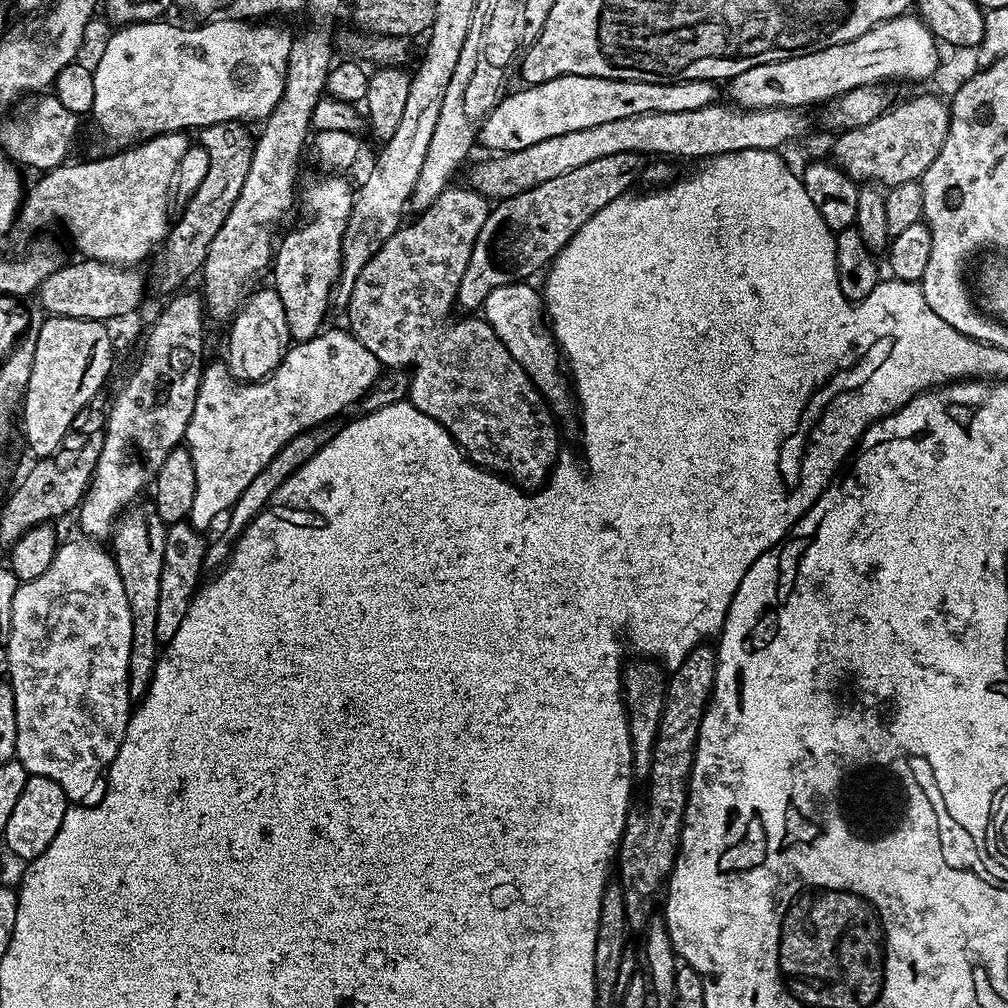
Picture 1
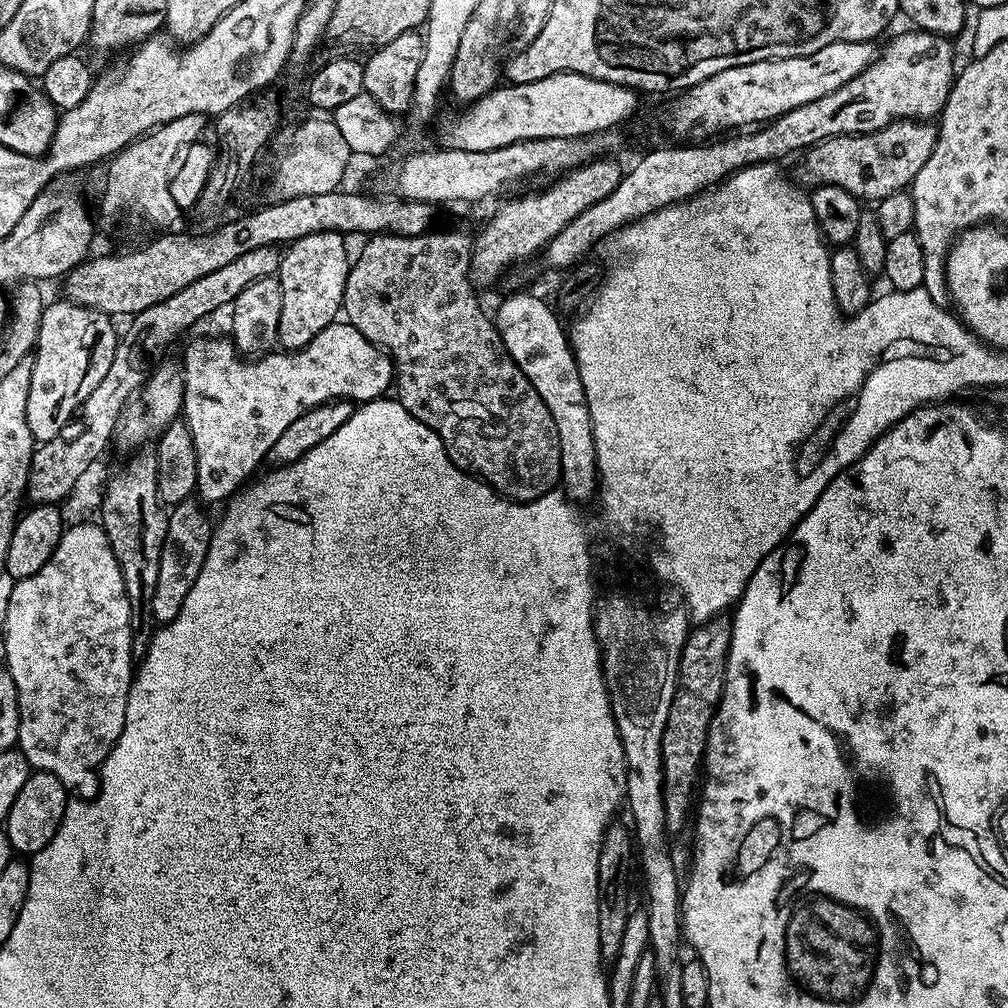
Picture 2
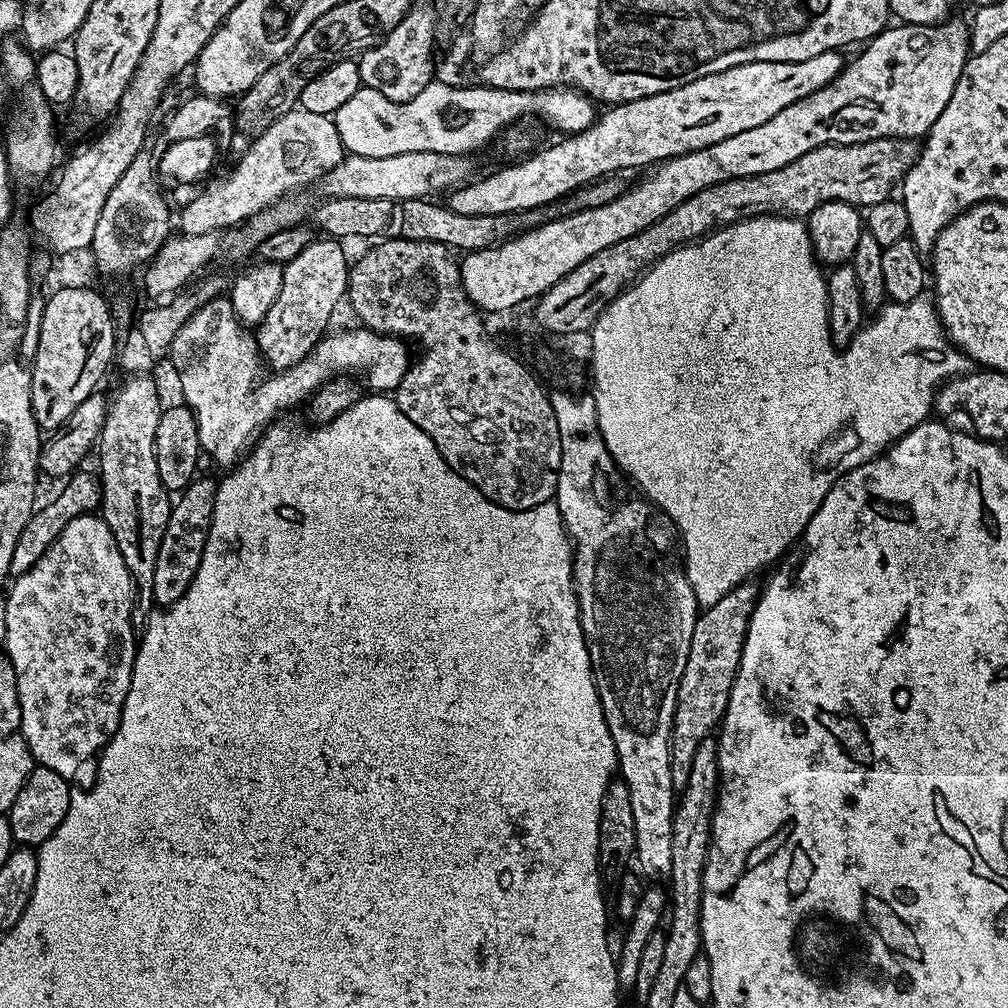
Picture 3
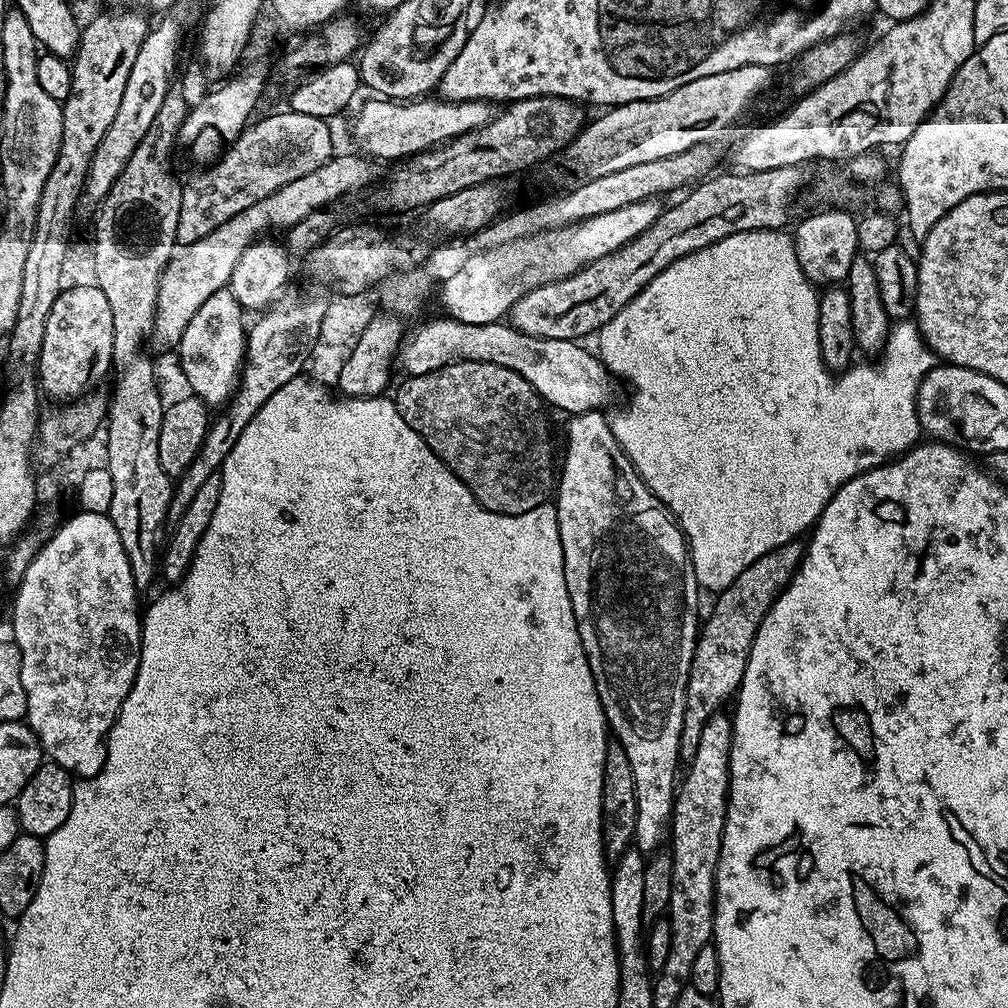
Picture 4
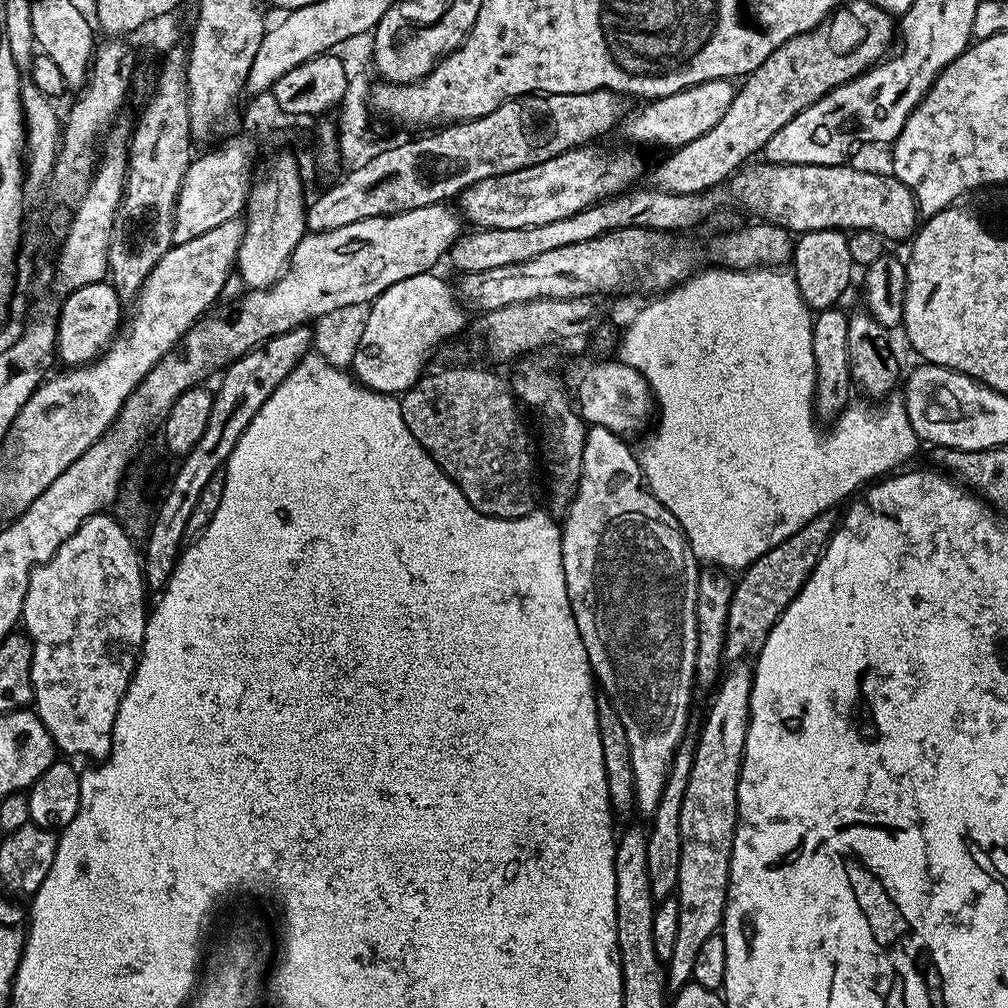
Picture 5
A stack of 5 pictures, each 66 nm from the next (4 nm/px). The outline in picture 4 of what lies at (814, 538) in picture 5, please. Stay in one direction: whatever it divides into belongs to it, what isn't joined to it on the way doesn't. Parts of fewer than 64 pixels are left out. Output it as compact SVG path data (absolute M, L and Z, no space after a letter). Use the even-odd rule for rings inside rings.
M799 539L775 548L762 558L758 558L730 586L715 597L716 605L712 613L702 624L702 631L696 637L696 649L692 659L692 669L688 675L686 686L686 702L684 703L684 729L680 735L680 759L691 762L698 750L698 742L702 742L702 730L706 730L706 722L721 711L724 703L735 697L744 671L750 658L750 650L770 606L776 601L781 590L792 581L800 567L806 551Z

